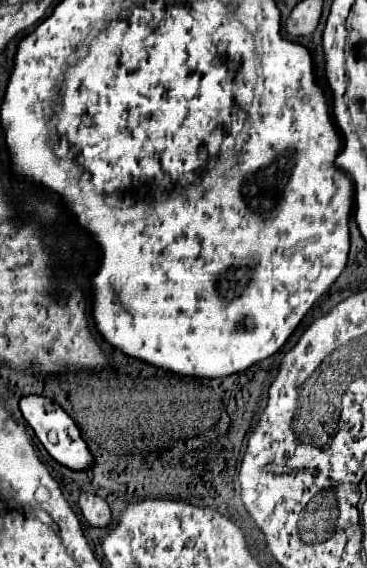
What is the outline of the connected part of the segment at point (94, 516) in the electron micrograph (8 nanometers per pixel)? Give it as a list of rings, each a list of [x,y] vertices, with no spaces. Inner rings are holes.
[[[83,492],[79,496],[79,508],[91,526],[107,526],[111,522],[111,510],[107,502],[95,494]]]

